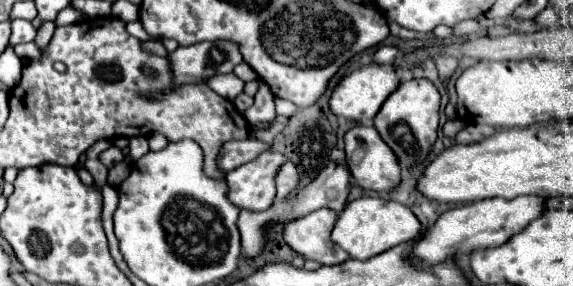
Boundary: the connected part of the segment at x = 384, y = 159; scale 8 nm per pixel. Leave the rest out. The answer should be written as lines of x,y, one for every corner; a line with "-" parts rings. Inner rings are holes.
358,124
350,128
344,136
344,142
346,142
348,168
362,188
382,192
382,190
392,190
400,182
400,164
396,160
396,154
384,144
384,140
380,140
380,134
376,132
374,126

